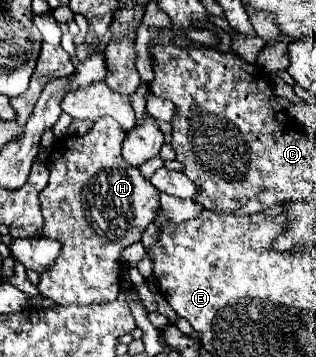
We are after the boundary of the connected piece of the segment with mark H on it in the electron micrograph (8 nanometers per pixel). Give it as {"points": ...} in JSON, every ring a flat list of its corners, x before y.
{"points":[[101,118,83,136,67,136,53,144,47,158,47,168,51,172,49,184,41,190,41,212,45,226,41,236,59,240,63,250,57,264,45,272,39,282,39,292,51,298,55,304,103,304,111,302,119,294,119,268,123,266,119,254,133,242,139,242,147,224,155,220,159,210,159,192,153,184,131,164,125,164,121,156,121,144,125,132,113,118]]}

